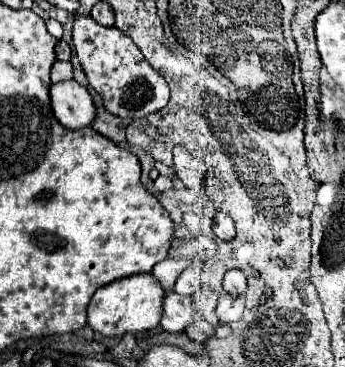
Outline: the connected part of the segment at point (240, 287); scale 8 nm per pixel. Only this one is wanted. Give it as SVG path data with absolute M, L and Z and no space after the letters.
M230 269L226 275L224 275L224 291L234 295L234 297L242 297L246 293L246 275L238 269Z

